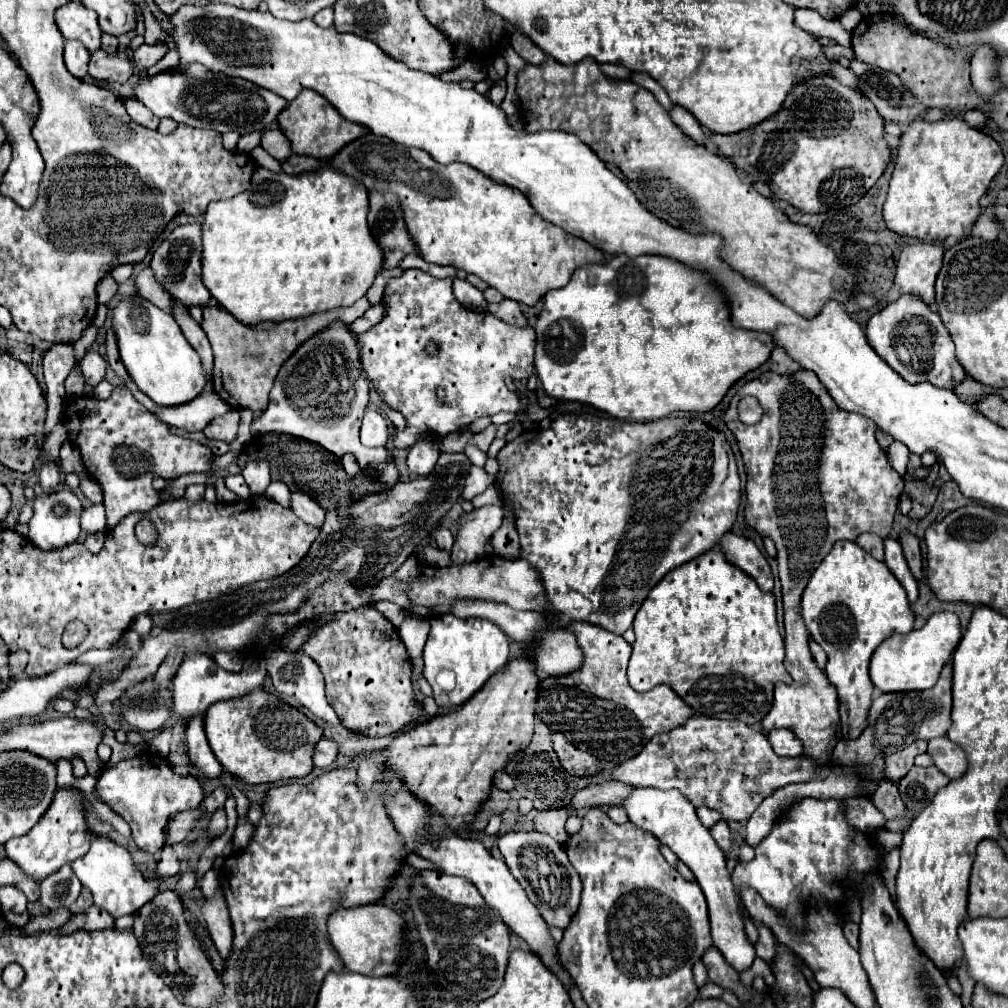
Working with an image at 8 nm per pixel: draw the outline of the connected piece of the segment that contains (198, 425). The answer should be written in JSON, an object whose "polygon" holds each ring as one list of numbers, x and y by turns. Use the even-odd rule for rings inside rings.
{"polygon":[[212,392,210,394,199,395,192,402,180,404,180,406,170,406,170,408,158,408,156,414,160,416,160,420,164,420,170,426,188,430,188,432,200,432,206,428,206,424,232,410,218,394]]}

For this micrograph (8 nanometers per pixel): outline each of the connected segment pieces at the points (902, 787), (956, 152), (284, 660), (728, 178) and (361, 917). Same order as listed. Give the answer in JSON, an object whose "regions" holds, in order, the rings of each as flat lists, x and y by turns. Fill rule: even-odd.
{"regions":[[[912,766,910,772,898,782,898,790,906,808,912,814,920,814,932,802,936,790,946,786,948,782,950,778,944,776,936,766,930,768]],[[916,118,908,124,906,132,900,136,900,146,894,152,894,172,892,182,888,184,886,202,882,208,882,216,886,226,892,232,928,240,942,242,948,236,964,238,970,234,974,220,980,214,980,198,984,196,988,184,998,174,1004,164,1004,154,990,136,980,130,968,126,962,118,950,118,940,122,928,122]],[[276,648,274,652,266,654,266,662,268,662,268,674,272,678,272,684,274,684,274,688,280,694,286,694,286,696,298,700,304,708,308,708,312,714,322,718,326,724,340,726,338,714,334,712,334,708,330,708,326,696,324,696,324,678,322,678,322,672,320,672,318,664,312,658,304,656,302,652,282,652,282,650]],[[548,56,542,64,527,64,527,66,517,74,516,94,518,100,520,100,520,112,522,112,522,116,524,116,524,120,526,120,524,130,528,130,528,132,538,132,538,130,548,130,548,128,556,128,556,130,562,128,562,130,568,130,568,132,578,134,578,136,580,136,582,140,586,140,586,142,590,142,588,138,590,138,590,134,592,134,592,138,596,138,596,140,594,140,596,146,592,146,592,150,594,150,606,164,618,166,618,168,626,174,626,178,634,182,634,190,636,190,636,186,638,186,638,198,642,200,642,204,644,204,650,212,654,212,656,216,660,216,660,218,666,220,668,224,678,226,678,228,688,228,690,232,718,232,718,234,726,240,726,246,724,246,724,260,726,260,736,272,740,272,746,280,750,280,750,282,754,282,754,284,758,284,758,286,764,286,772,296,776,296,780,302,784,302,786,306,790,306,794,312,798,312,798,314,802,314,802,316,814,316,814,314,818,312,818,308,820,308,826,300,830,300,830,298,836,298,838,302,848,302,848,300,850,300,852,290,854,290,854,284,856,284,856,278,854,278,854,276,848,276,848,272,844,272,844,268,840,268,840,262,836,260,836,254,832,252,832,248,828,248,826,244,820,244,820,240,816,240,816,234,814,234,808,226,792,224,792,222,784,216,784,212,780,212,780,210,772,204,770,198,764,198,764,196,758,194,748,182,740,180,738,174,736,174,736,168,732,166,730,160,726,160,726,158,722,158,722,156,710,152,708,148,698,146,694,140,690,140,690,138,670,120,668,112,656,102,656,98,652,96,652,92,648,92,646,88,634,84,632,80,614,80,614,78,604,76,604,74,600,72,600,68,598,68,598,62,592,60,592,58,584,58,584,60,576,62,576,64,564,64,564,68,560,68,560,62,556,62,552,57],[562,92,564,92,564,126,562,126,562,108,558,108,558,104,556,104,556,102,558,102,558,96,562,96],[572,108,574,108,574,114,576,114,576,112,586,112,586,114,588,114,590,126,588,126,586,130,584,130,584,128,580,128,580,130,572,128,572,124,570,124]],[[364,904,354,908,336,908,328,914,328,938,338,952,344,968,366,976,388,976,394,972,394,962,402,946,402,916,384,904]]]}

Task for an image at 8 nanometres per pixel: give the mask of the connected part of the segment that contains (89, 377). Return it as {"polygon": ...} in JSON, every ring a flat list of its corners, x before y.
{"polygon":[[86,352,86,356,80,360,80,368,82,374,86,378,88,386,96,386,98,382,104,380,104,372,106,372,106,362,98,352]]}

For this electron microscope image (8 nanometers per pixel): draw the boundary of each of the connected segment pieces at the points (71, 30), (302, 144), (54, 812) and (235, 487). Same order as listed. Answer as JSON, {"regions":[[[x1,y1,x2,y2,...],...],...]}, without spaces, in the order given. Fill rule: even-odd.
{"regions":[[[68,2,56,10,56,26,66,40,80,40,90,52,100,48,102,30,96,12,84,8,80,2]],[[302,90,298,98,294,98,278,116,280,130,286,134,286,138,292,144,292,150,296,154,304,156,314,156,318,160,328,160,328,156,334,156,344,144,360,138,362,134,368,132,366,126,354,124,350,120,344,120,336,108,318,92,314,90]],[[60,788,38,824,24,836,12,838,4,844,6,856,18,868,22,868,28,878,32,878,36,882,44,880,44,876,50,876,52,872,58,872,60,866,70,864,72,860,84,856,84,852,88,852,90,832,84,822,82,802,84,802,84,798,74,788,68,788,68,790]],[[236,474,236,476,226,476,224,480,226,480,226,488,232,490,238,498,250,498,250,496,252,496,248,484,244,482,244,478,242,478,240,474]]]}

